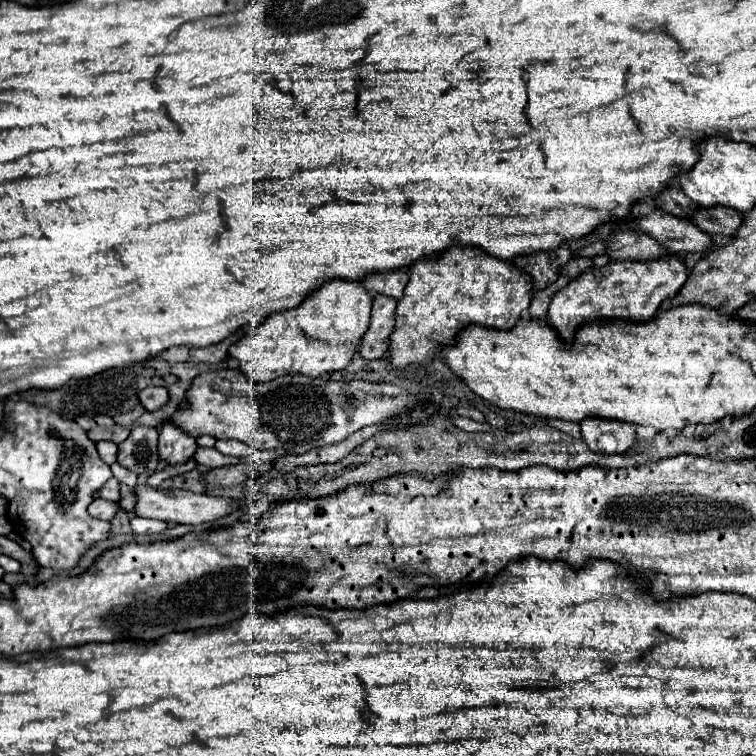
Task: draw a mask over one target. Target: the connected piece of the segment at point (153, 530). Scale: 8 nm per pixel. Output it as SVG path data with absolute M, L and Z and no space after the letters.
M134 516L130 520L130 526L136 534L160 534L168 528L168 524L162 520L150 520L150 518L140 518L140 516Z

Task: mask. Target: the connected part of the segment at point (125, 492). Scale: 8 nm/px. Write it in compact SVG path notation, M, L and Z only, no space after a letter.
M120 484L120 493L121 499L119 504L121 507L130 514L130 516L134 516L134 506L136 503L135 497L132 491L124 484Z

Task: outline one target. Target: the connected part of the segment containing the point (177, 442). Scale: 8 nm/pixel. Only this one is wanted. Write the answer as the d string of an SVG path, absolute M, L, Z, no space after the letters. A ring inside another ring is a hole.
M164 422L160 428L160 442L158 442L158 454L160 458L170 464L184 464L194 458L196 454L196 440L188 434L184 434L180 428L176 428L170 422Z

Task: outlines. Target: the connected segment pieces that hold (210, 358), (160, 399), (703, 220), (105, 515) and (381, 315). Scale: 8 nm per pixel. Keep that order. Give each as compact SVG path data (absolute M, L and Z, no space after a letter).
M242 330L234 332L232 336L228 336L226 340L218 342L218 344L212 344L212 346L206 346L206 348L196 348L196 350L190 350L190 362L206 362L206 364L218 364L222 362L226 356L228 356L228 346L234 344L236 340L242 338Z
M148 386L144 388L140 394L140 402L146 410L158 410L168 402L168 390L166 388L158 388L158 386Z
M726 206L702 208L692 218L692 222L698 224L698 228L702 228L704 232L720 234L720 236L728 236L728 238L736 236L742 220L744 220L744 214L740 214L732 208L726 208Z
M96 498L90 506L88 506L88 512L94 516L94 518L102 518L102 520L112 520L118 512L118 504L116 502L110 502L110 500L102 500L102 498Z
M374 296L372 302L372 322L368 332L364 334L360 342L358 354L366 360L380 360L388 350L388 338L394 330L394 314L396 314L396 302L388 296Z

